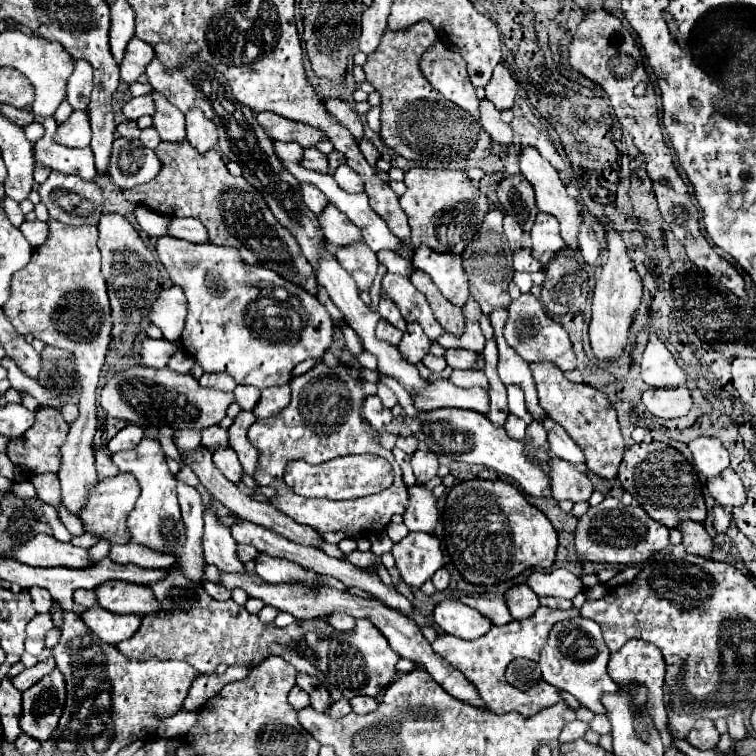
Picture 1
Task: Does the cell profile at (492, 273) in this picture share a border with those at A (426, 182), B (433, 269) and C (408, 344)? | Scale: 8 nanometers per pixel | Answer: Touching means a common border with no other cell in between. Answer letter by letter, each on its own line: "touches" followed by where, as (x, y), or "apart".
A: touches (477, 229)
B: touches (465, 273)
C: apart

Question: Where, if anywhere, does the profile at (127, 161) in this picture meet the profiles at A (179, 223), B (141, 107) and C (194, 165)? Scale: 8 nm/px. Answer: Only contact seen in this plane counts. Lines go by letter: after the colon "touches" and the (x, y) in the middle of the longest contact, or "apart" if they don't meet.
A: apart
B: apart
C: touches (152, 179)

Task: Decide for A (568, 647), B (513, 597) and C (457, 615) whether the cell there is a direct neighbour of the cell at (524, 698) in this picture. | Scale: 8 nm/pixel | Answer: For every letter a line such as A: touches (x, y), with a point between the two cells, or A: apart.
A: touches (550, 631)
B: touches (529, 616)
C: touches (464, 639)

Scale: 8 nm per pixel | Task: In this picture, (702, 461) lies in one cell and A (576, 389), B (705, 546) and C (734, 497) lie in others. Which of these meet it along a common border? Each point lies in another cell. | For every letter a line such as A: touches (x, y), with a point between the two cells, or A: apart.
A: apart
B: apart
C: touches (717, 474)

